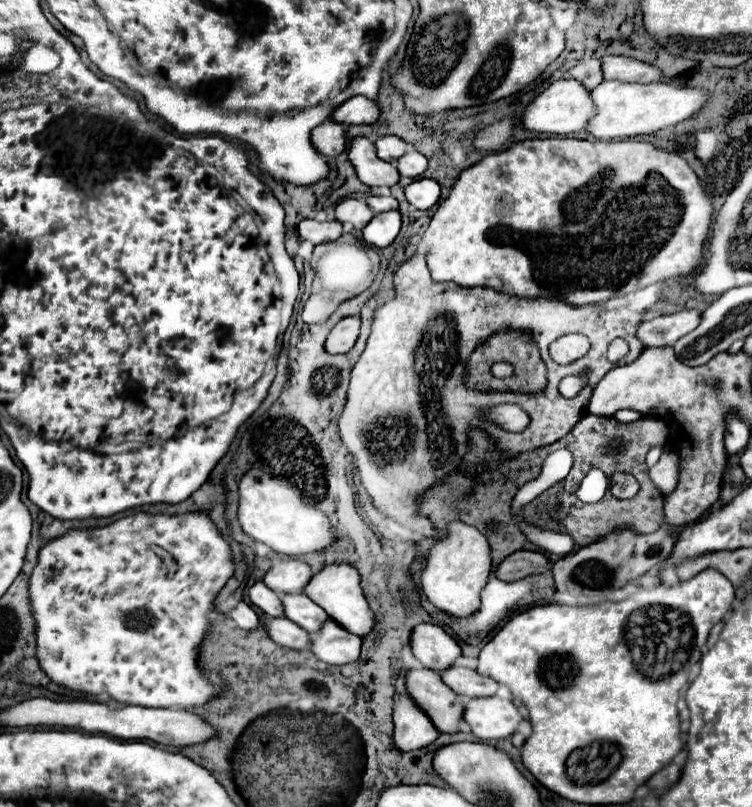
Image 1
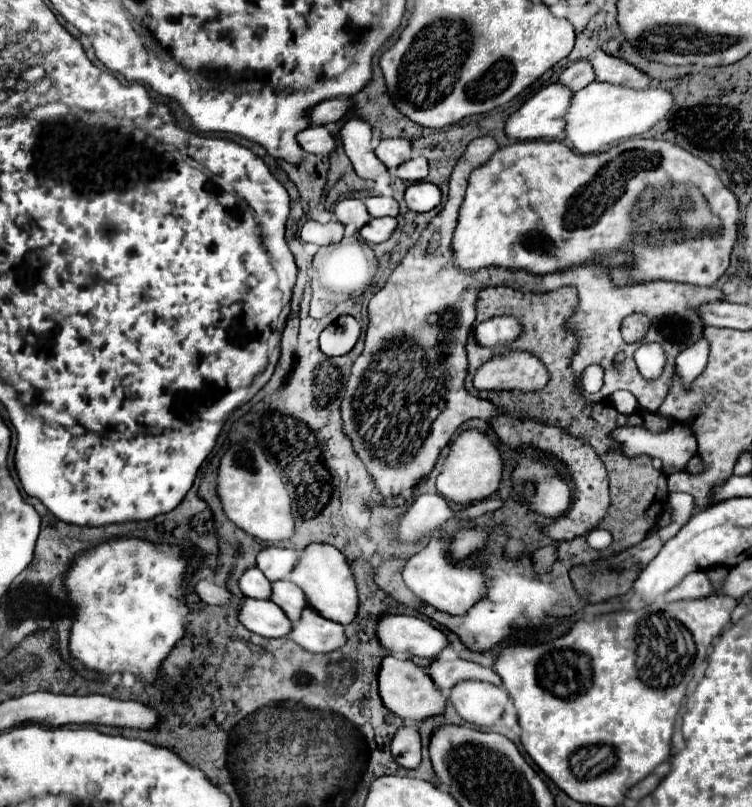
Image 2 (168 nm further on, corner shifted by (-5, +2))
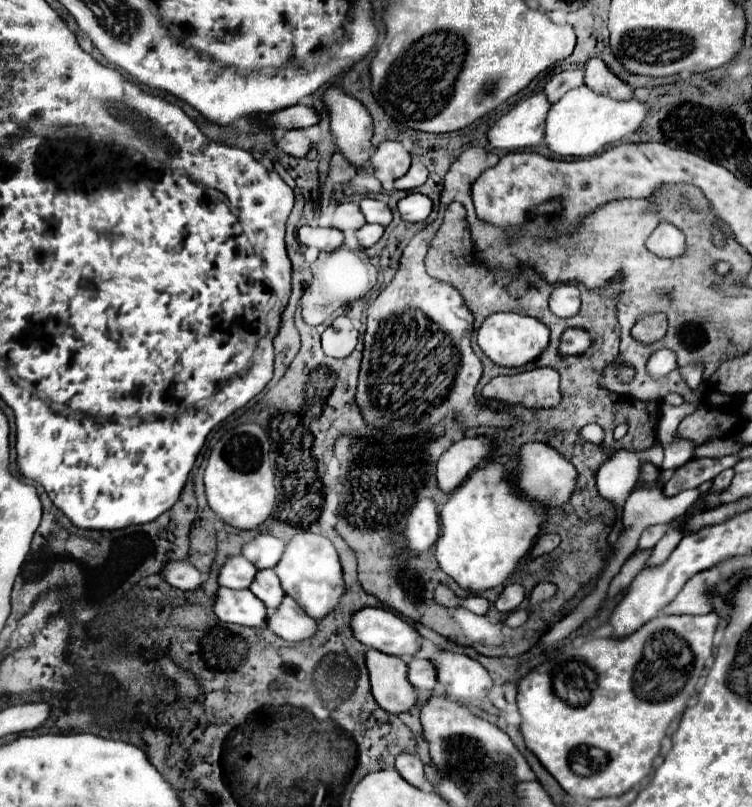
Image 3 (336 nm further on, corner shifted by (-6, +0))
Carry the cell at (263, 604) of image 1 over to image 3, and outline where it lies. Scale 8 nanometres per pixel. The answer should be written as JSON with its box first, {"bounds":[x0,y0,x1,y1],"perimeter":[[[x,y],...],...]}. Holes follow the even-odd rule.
{"bounds":[219,555,257,589],"perimeter":[[[237,555],[223,565],[219,573],[219,585],[229,589],[249,589],[255,575],[257,575],[255,565],[251,565],[251,561],[247,561],[245,557]]]}

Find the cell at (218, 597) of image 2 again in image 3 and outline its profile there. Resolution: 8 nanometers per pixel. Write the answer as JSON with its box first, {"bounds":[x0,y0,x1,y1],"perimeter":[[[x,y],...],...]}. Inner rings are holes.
{"bounds":[163,561,203,591],"perimeter":[[[183,561],[181,563],[167,563],[163,573],[165,573],[165,579],[181,591],[197,591],[203,585],[201,573],[193,565],[183,563]]]}

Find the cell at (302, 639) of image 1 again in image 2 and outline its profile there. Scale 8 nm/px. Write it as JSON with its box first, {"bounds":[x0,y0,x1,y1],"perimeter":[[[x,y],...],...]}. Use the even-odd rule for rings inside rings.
{"bounds":[238,597,290,637],"perimeter":[[[244,597],[242,607],[238,609],[238,621],[252,633],[262,637],[286,637],[290,633],[290,619],[266,599]]]}

